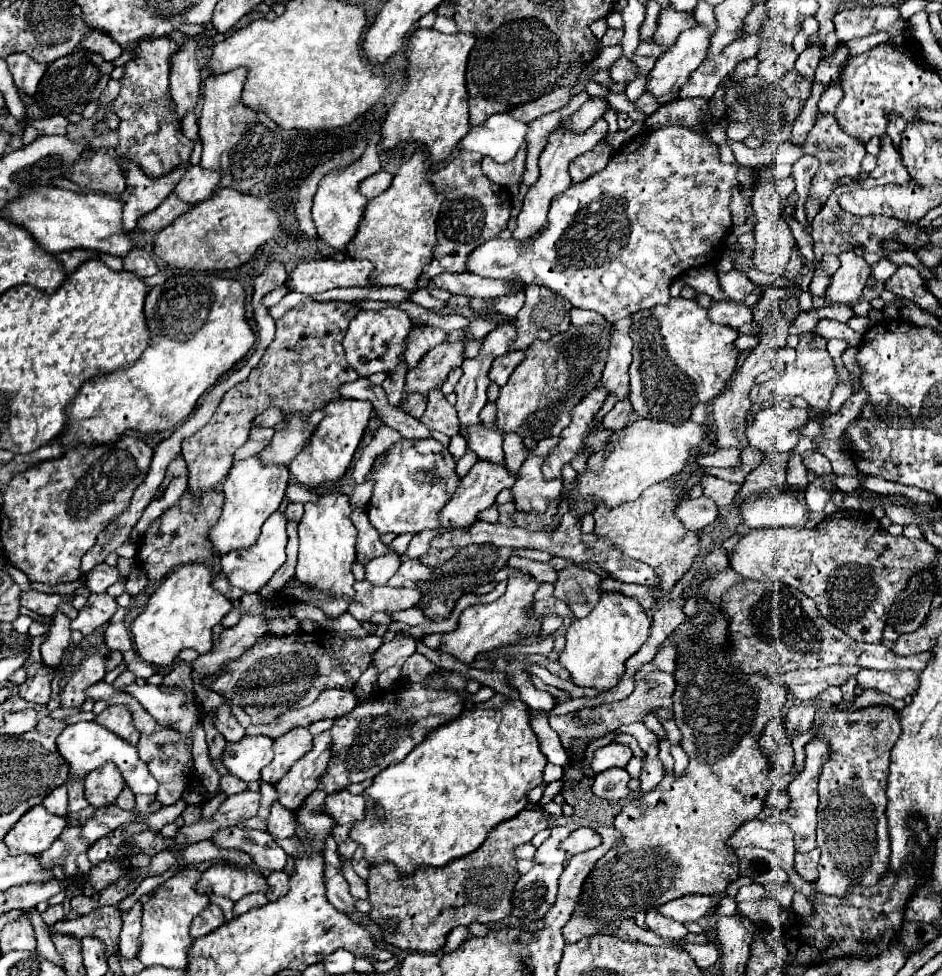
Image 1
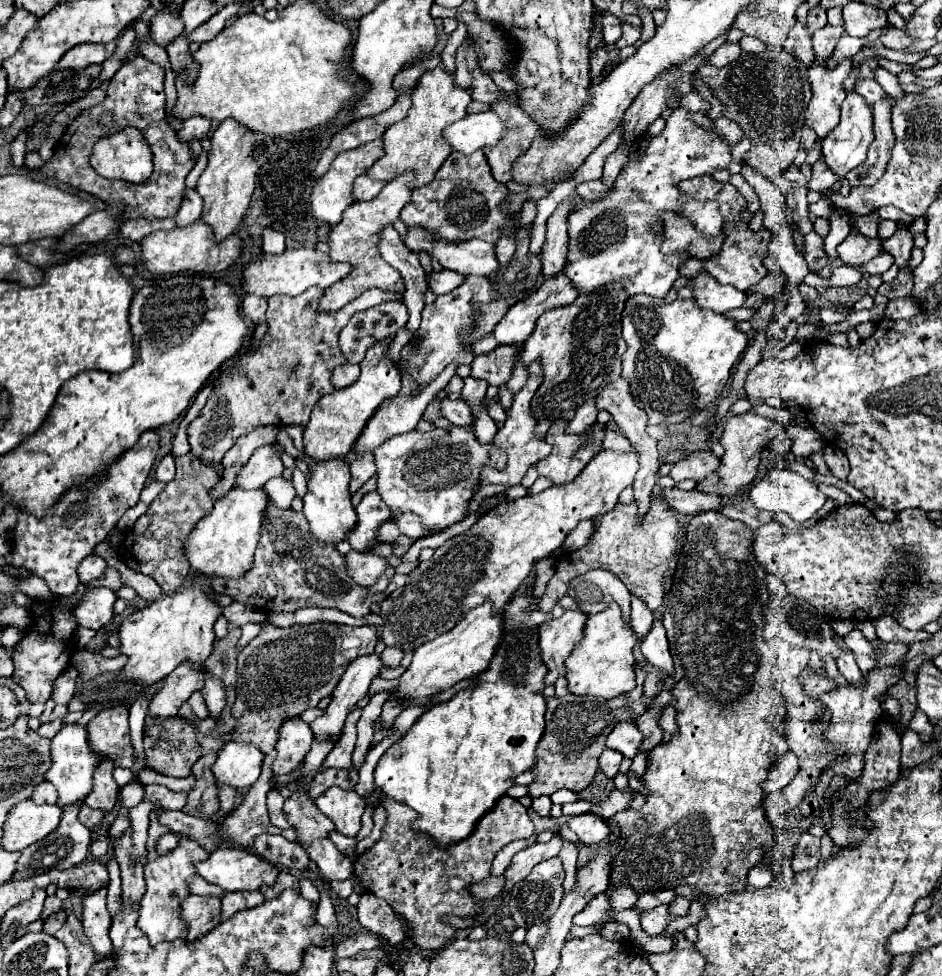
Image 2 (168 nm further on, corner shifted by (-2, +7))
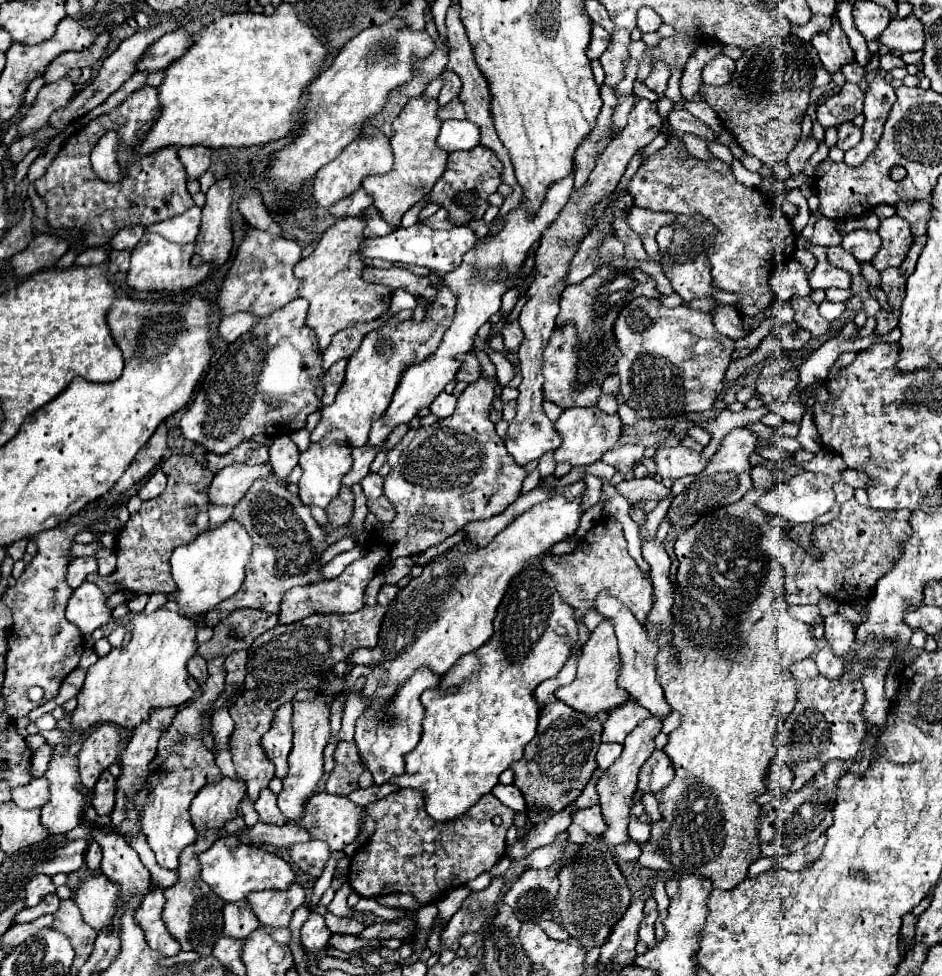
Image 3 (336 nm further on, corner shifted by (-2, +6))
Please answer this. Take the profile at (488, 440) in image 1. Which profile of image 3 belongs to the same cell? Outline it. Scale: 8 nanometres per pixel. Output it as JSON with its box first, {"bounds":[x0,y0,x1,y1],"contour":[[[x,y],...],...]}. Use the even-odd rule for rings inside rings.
{"bounds":[430,391,454,419],"contour":[[[442,391],[438,397],[436,397],[436,401],[432,401],[432,405],[430,405],[430,411],[438,417],[438,419],[446,419],[446,417],[450,417],[452,413],[454,413],[454,395],[448,395],[446,391]]]}

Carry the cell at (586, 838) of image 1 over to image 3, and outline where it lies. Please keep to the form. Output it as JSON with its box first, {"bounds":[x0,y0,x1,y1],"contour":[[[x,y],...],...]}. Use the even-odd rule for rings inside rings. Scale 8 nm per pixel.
{"bounds":[572,805,606,835],"contour":[[[600,805],[588,807],[588,809],[580,809],[576,813],[572,813],[572,823],[580,825],[588,835],[602,835],[606,829],[604,817],[600,813]]]}

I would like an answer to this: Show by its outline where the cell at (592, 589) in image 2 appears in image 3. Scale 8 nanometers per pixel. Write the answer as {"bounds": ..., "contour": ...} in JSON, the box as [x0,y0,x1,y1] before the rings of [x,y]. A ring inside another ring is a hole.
{"bounds":[596,593,670,717],"contour":[[[598,593],[596,595],[596,611],[604,617],[614,619],[614,633],[617,638],[618,649],[622,655],[622,669],[618,675],[618,685],[622,689],[626,689],[638,705],[646,707],[650,713],[658,715],[658,717],[666,717],[670,715],[670,707],[664,699],[664,691],[656,679],[656,655],[658,655],[658,647],[656,643],[648,637],[646,629],[636,621],[636,617],[632,617],[632,611],[618,601],[618,597],[612,597],[610,593]]]}

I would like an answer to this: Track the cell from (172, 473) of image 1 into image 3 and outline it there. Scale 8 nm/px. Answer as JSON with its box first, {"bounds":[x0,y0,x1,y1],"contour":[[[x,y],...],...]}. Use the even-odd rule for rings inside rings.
{"bounds":[140,471,166,499],"contour":[[[156,471],[156,473],[148,479],[148,483],[142,485],[140,497],[142,497],[142,499],[152,499],[152,497],[160,495],[164,487],[166,487],[166,477],[164,477],[162,471]]]}

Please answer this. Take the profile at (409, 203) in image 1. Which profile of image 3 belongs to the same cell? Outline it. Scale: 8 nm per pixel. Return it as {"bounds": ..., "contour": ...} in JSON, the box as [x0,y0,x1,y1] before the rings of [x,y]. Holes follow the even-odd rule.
{"bounds":[296,217,390,351],"contour":[[[344,217],[338,219],[320,239],[318,247],[310,257],[296,265],[296,277],[302,277],[300,297],[310,301],[306,325],[316,331],[320,349],[324,351],[330,345],[334,333],[346,329],[350,321],[370,321],[378,319],[384,311],[390,309],[390,293],[386,285],[366,283],[362,279],[364,269],[368,267],[360,247],[364,243],[364,217]]]}

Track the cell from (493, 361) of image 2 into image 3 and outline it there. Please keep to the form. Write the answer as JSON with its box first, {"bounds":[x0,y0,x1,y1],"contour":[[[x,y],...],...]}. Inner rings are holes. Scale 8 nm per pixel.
{"bounds":[456,353,480,383],"contour":[[[468,353],[464,357],[464,365],[462,369],[456,373],[458,381],[466,381],[466,383],[474,383],[476,379],[480,379],[480,363],[476,359],[474,353]]]}

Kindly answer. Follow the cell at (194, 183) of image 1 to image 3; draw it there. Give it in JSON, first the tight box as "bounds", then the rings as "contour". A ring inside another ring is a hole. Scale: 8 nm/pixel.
{"bounds":[148,205,202,243],"contour":[[[194,205],[192,209],[188,209],[186,213],[178,217],[172,217],[170,221],[160,221],[160,223],[150,225],[148,231],[154,231],[174,243],[192,243],[198,235],[200,215],[202,215],[202,207]]]}

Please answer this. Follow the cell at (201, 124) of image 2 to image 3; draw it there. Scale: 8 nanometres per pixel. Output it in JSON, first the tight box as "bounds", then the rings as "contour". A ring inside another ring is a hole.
{"bounds":[178,145,210,179],"contour":[[[194,145],[194,147],[178,147],[178,157],[186,167],[186,175],[198,179],[210,165],[210,147]]]}

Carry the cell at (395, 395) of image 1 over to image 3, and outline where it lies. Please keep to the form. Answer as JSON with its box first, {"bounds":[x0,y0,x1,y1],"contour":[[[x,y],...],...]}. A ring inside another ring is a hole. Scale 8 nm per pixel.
{"bounds":[364,207,394,237],"contour":[[[368,207],[366,211],[364,211],[364,217],[366,217],[366,235],[378,235],[378,237],[382,237],[382,235],[388,235],[388,233],[392,233],[394,229],[392,227],[388,227],[388,223],[380,217],[380,213],[378,213],[378,209],[376,207]]]}

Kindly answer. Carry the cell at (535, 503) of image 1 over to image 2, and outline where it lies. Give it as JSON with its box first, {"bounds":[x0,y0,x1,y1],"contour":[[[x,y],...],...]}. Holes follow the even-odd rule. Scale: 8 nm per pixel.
{"bounds":[536,420,605,484],"contour":[[[556,420],[550,430],[546,432],[546,442],[552,444],[552,452],[550,456],[546,456],[544,460],[540,460],[536,466],[538,466],[538,472],[542,476],[548,476],[554,480],[554,484],[562,484],[562,482],[571,482],[584,467],[590,462],[590,460],[599,452],[602,446],[602,440],[605,436],[604,424],[592,424],[590,431],[590,439],[588,440],[585,434],[566,434],[564,429],[568,426],[568,420]]]}

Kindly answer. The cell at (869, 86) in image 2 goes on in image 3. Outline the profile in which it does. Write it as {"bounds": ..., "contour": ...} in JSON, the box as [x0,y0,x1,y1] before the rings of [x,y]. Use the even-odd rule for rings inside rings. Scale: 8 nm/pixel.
{"bounds":[842,63,866,83],"contour":[[[852,63],[852,65],[844,65],[842,73],[844,73],[846,81],[850,81],[850,83],[860,83],[866,71],[864,71],[864,69],[862,69],[858,63]]]}

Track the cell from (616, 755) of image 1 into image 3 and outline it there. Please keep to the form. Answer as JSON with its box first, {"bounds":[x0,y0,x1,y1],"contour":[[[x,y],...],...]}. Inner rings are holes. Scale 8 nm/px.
{"bounds":[602,703,650,743],"contour":[[[624,703],[620,705],[620,709],[612,709],[608,721],[604,723],[602,741],[604,743],[624,743],[626,735],[630,735],[634,727],[648,715],[650,713],[636,703]]]}

